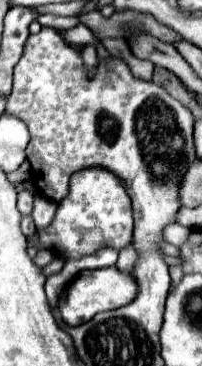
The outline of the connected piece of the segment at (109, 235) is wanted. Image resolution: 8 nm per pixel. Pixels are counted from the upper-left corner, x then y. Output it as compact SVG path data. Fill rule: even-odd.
M90 167L78 171L70 179L70 193L58 203L52 223L38 229L42 249L54 251L62 259L82 259L102 247L122 249L132 243L132 201L124 185L110 171Z

